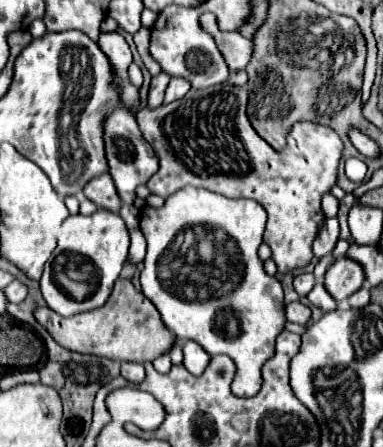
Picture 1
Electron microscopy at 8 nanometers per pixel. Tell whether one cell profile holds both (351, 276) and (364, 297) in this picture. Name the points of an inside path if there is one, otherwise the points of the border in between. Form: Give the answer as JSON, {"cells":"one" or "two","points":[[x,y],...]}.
{"cells":"two","points":[[345,303],[350,295],[356,293],[365,284]]}

